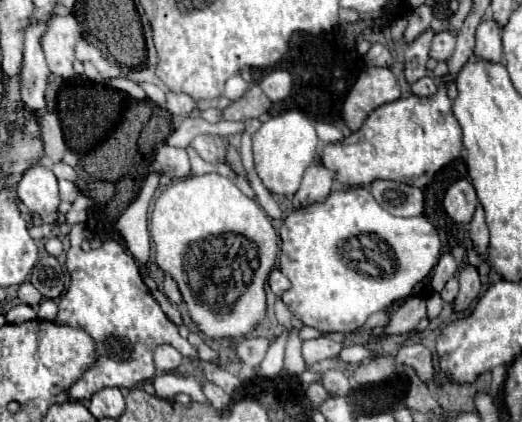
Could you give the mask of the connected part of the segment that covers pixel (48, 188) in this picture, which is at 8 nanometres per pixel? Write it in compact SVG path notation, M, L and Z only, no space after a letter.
M33 165L23 173L21 181L17 183L17 197L37 215L55 213L61 203L55 175L41 165Z

